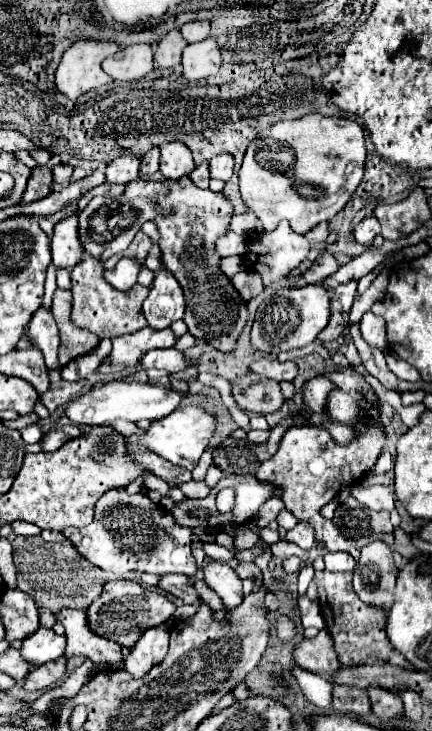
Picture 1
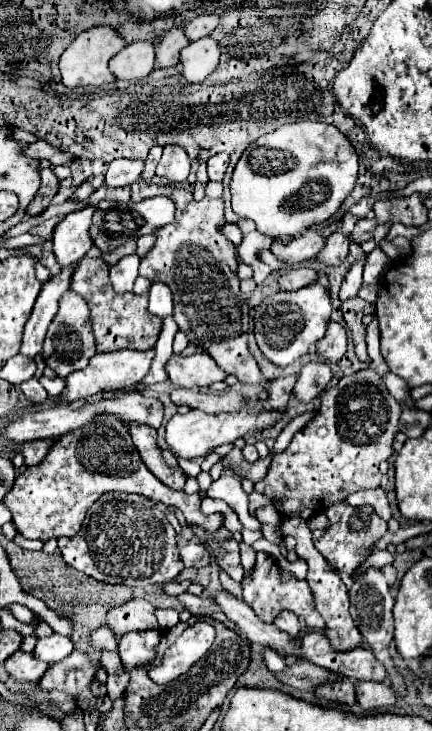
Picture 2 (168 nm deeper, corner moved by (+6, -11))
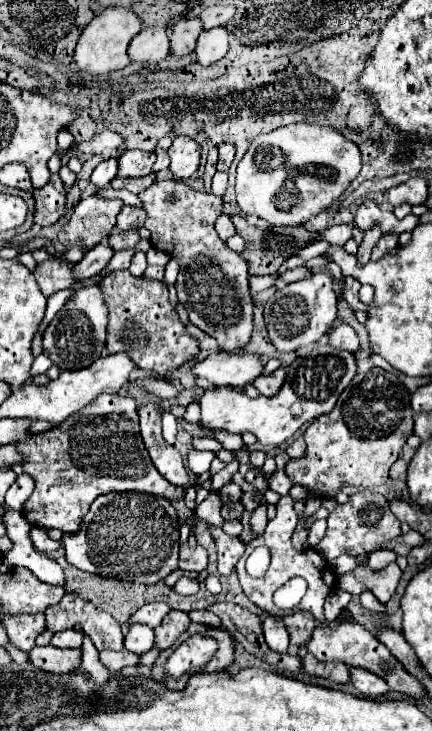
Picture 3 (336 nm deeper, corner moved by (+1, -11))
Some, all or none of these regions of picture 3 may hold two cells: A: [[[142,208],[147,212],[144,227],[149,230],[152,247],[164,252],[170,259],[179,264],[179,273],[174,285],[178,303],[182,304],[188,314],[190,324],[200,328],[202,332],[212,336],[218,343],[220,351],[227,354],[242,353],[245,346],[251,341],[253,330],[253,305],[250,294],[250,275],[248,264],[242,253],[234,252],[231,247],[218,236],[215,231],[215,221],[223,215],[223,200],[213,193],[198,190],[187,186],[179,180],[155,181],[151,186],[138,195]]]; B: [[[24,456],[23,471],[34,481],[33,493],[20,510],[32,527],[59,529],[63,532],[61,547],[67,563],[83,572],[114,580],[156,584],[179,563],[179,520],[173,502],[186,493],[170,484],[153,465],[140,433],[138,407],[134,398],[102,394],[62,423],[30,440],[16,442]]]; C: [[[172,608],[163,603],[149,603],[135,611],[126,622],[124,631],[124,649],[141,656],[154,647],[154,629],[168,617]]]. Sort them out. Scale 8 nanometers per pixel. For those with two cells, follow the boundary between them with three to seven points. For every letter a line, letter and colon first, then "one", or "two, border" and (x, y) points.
A: one
B: two, border (172, 503), (164, 496), (142, 491), (103, 493), (88, 507), (76, 531), (63, 533)
C: two, border (125, 627), (135, 623), (143, 623), (153, 629)

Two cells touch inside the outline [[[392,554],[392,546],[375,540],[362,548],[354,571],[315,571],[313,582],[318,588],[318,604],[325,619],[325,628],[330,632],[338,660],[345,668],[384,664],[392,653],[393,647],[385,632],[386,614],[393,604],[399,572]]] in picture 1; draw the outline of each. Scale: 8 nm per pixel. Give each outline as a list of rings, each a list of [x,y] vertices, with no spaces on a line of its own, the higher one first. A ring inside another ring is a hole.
[[[372,541],[362,548],[353,571],[353,588],[361,601],[377,605],[389,613],[394,600],[399,567],[392,557],[392,546],[384,541]]]
[[[326,569],[315,571],[313,582],[318,588],[319,607],[325,619],[338,660],[345,668],[361,668],[361,665],[384,664],[393,647],[387,639],[384,610],[360,600],[353,588],[353,571],[333,572]]]

